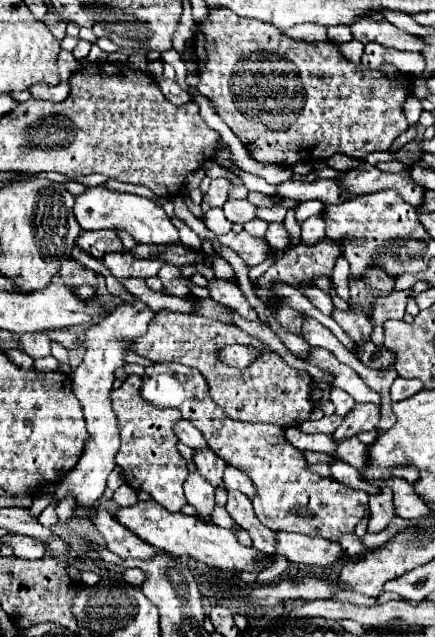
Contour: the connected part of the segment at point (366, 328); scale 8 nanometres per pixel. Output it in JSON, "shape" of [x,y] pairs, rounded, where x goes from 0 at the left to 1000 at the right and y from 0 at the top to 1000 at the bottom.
{"shape":[[[770,487],[766,493],[766,502],[802,524],[802,531],[816,537],[816,540],[830,540],[830,537],[848,537],[853,531],[853,521],[857,521],[857,512],[848,505],[848,499],[839,493],[825,493],[825,490],[807,490],[807,487]]]}

